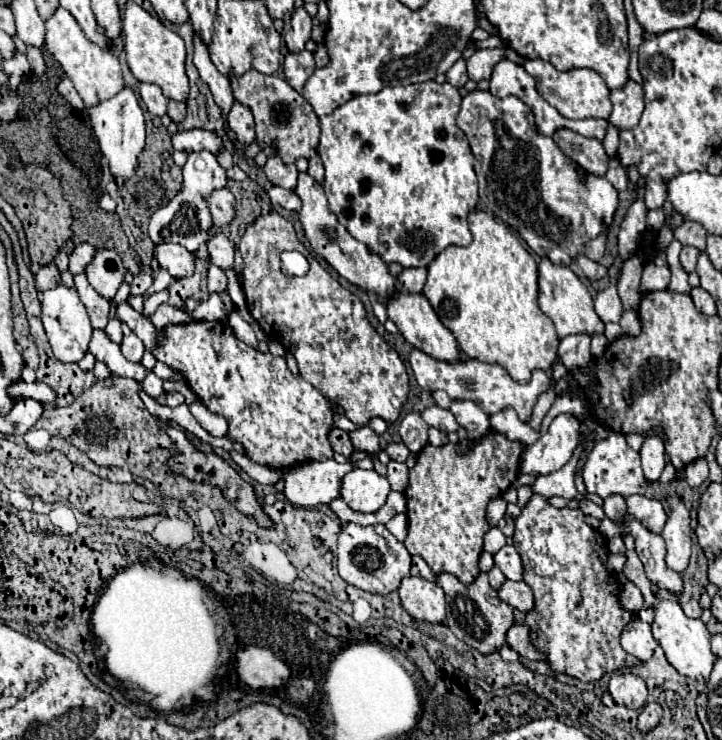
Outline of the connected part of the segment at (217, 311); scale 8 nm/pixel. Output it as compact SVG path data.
M211 293L208 300L200 302L196 306L196 310L188 312L188 316L192 316L194 320L220 320L220 322L226 322L226 308L222 304L222 300L218 298L218 294Z

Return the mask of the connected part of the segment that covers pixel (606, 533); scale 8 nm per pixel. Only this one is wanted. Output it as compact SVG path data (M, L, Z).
M626 514L624 518L604 518L600 522L600 528L604 538L622 538L622 536L632 536L634 538L634 550L640 556L646 576L650 582L658 584L660 588L666 588L670 592L680 592L682 590L682 580L680 574L670 570L664 562L666 558L666 546L664 538L652 530L648 530L638 518L632 514Z

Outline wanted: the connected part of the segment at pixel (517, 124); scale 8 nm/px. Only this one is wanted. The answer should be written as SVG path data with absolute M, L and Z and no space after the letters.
M474 90L462 98L456 122L466 134L476 158L474 170L480 184L480 200L486 208L514 228L538 256L546 256L552 264L570 268L576 258L584 256L586 242L604 234L614 222L614 214L620 204L618 190L604 176L580 172L580 166L566 156L550 136L544 136L530 116L534 116L532 108L516 96L498 98L490 92Z

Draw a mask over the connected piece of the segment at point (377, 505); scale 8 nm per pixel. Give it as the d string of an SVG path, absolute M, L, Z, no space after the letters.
M354 468L342 478L340 498L356 512L378 512L390 494L390 482L376 470Z

